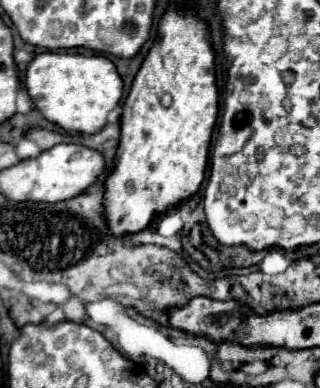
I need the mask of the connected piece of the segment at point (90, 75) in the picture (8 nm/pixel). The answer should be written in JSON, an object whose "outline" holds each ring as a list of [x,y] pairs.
{"outline":[[[43,52],[37,54],[31,64],[27,66],[27,80],[25,86],[29,90],[29,96],[37,110],[43,112],[43,116],[61,126],[65,132],[83,132],[83,134],[95,134],[107,124],[109,112],[121,102],[123,96],[123,80],[117,74],[115,64],[105,56],[83,56],[83,54],[61,54],[61,52]]]}

